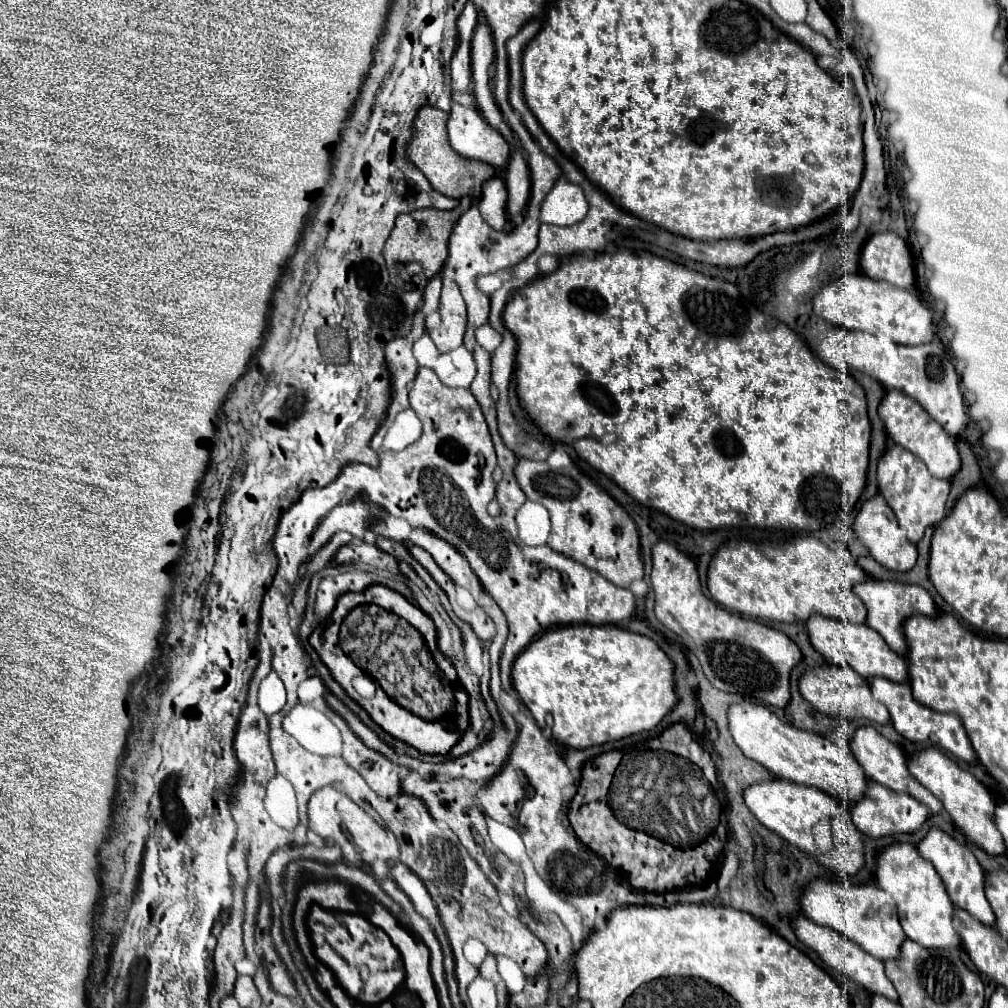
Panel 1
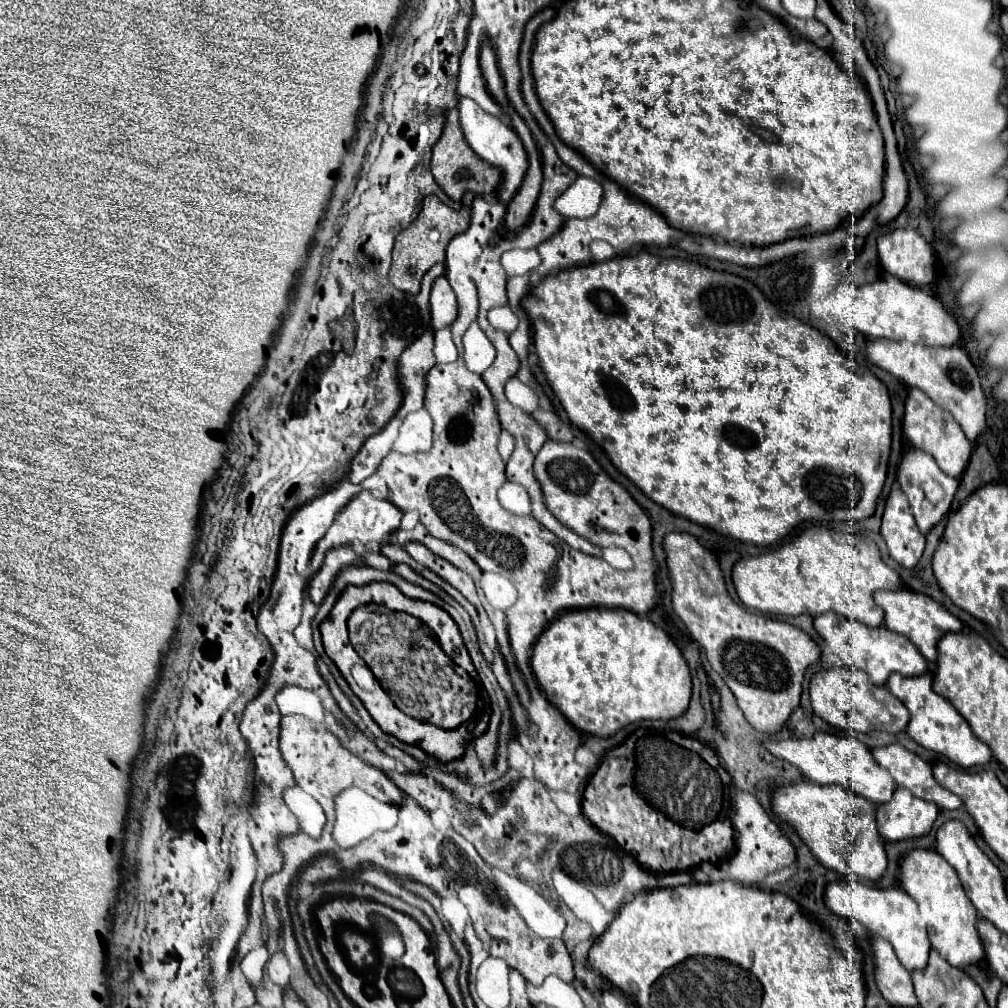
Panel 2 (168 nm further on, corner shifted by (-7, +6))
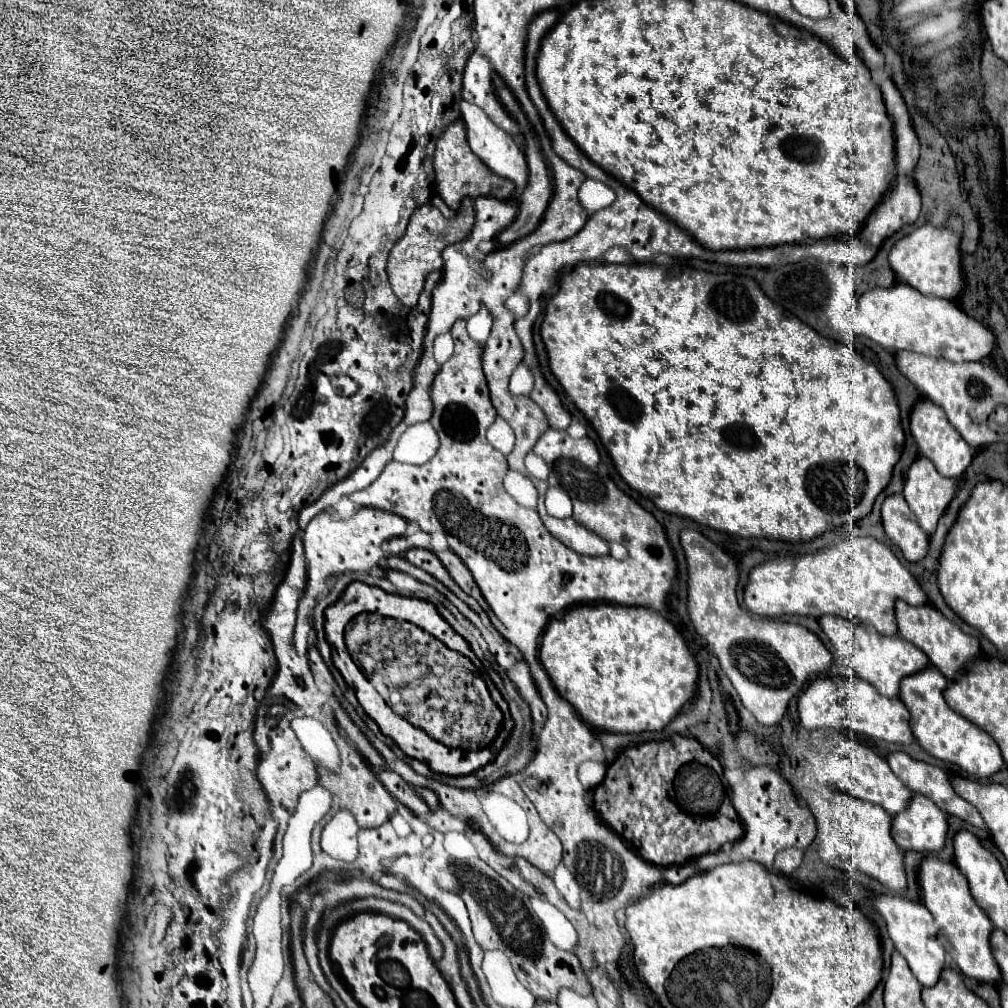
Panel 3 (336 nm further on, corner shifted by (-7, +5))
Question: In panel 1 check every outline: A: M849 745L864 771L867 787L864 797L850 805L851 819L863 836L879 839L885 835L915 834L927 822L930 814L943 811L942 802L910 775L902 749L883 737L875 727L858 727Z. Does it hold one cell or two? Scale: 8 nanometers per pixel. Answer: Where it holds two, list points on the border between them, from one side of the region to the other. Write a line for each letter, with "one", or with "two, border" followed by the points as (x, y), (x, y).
A: two, border (868, 781), (873, 780), (892, 790), (910, 794), (919, 800), (930, 813)

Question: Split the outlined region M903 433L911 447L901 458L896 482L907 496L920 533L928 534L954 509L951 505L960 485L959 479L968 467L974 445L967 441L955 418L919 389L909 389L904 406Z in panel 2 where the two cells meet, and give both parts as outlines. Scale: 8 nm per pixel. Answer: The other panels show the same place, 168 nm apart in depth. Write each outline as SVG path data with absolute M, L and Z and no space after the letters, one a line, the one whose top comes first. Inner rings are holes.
M909 389L909 397L905 400L904 406L903 433L910 442L910 446L931 455L943 473L958 479L962 477L965 468L968 467L971 449L974 445L967 441L967 437L955 418L948 411L933 403L919 389Z
M908 448L908 451L901 458L896 476L896 482L900 485L904 496L907 496L915 524L917 524L920 533L930 533L931 529L945 521L946 516L954 509L951 505L954 504L953 499L958 491L960 480L943 473L935 459L921 449Z

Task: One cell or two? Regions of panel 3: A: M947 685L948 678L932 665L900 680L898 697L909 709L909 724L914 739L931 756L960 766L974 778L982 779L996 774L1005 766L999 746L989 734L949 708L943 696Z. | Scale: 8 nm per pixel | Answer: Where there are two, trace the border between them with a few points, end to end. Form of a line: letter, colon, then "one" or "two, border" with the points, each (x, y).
A: one

